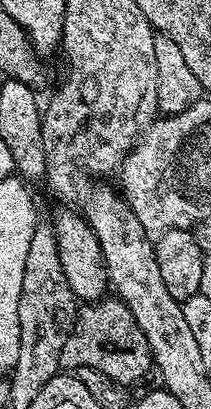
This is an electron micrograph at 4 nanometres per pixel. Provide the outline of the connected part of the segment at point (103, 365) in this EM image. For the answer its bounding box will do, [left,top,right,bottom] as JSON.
[60,295,153,387]

